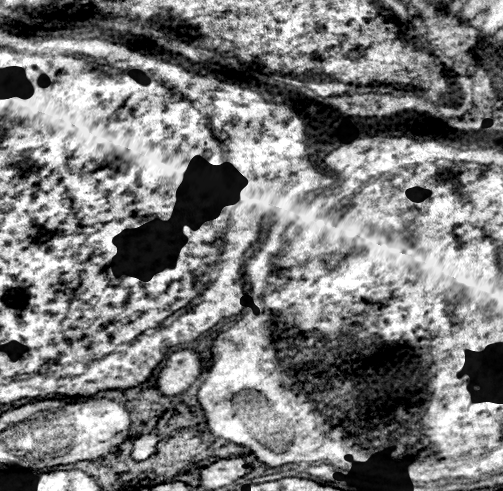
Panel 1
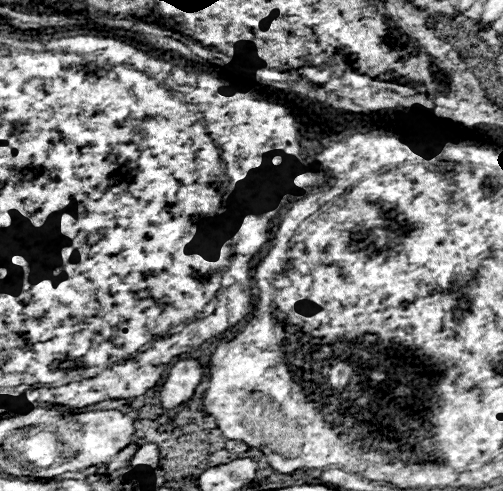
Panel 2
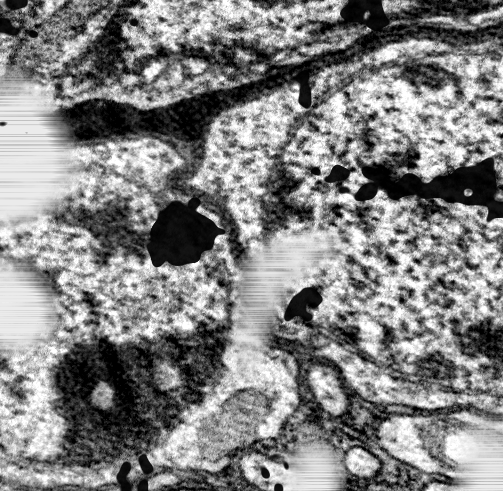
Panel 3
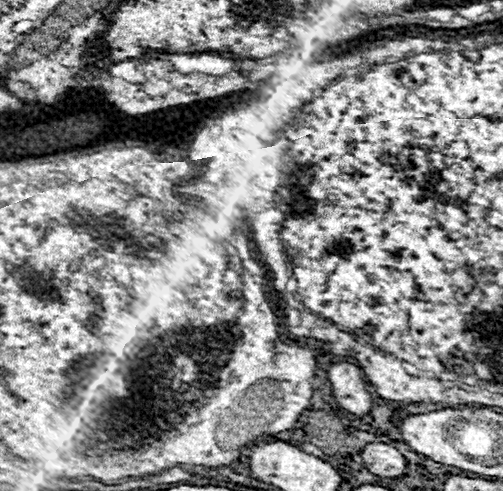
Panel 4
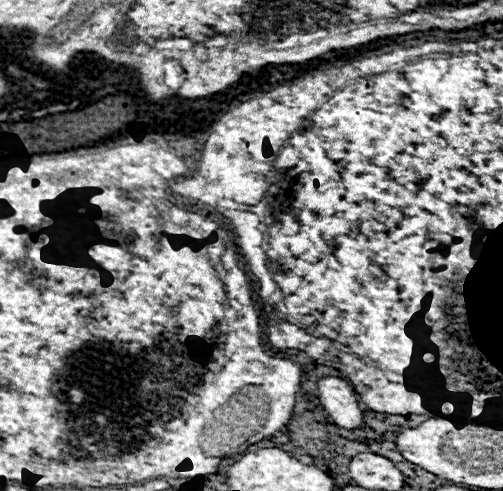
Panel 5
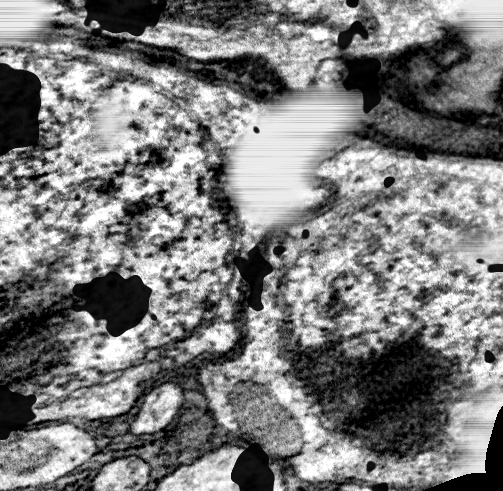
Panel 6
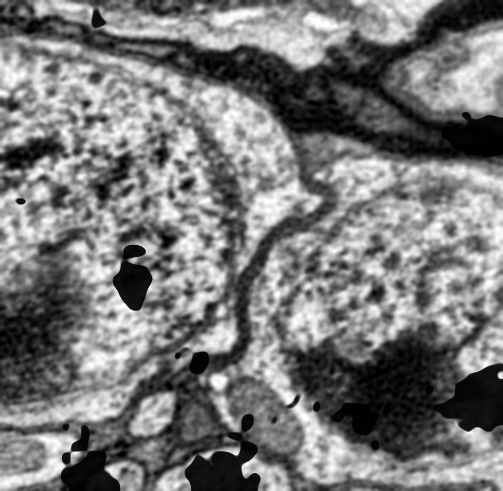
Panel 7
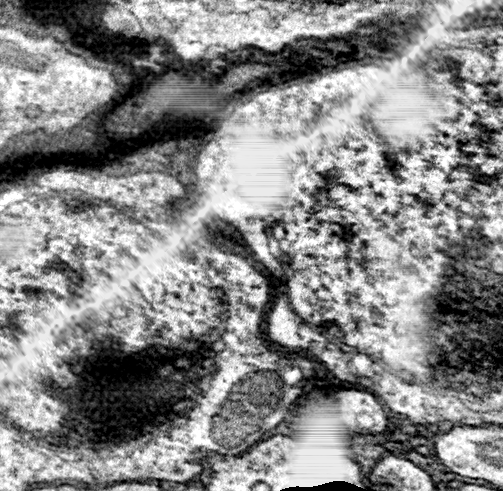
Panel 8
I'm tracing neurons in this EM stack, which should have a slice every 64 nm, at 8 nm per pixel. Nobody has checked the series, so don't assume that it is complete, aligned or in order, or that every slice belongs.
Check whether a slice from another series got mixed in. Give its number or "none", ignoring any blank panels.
none

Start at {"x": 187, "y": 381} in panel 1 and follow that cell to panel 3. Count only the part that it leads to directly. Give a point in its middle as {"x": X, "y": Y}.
{"x": 325, "y": 383}

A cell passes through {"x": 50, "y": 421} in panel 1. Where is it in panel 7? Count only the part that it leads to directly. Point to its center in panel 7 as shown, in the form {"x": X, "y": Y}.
{"x": 4, "y": 462}

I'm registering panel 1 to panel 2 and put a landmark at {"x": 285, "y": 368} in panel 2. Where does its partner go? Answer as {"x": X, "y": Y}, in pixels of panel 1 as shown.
{"x": 277, "y": 364}

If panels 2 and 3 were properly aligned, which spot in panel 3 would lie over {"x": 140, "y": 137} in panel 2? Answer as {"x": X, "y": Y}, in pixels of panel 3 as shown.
{"x": 362, "y": 137}

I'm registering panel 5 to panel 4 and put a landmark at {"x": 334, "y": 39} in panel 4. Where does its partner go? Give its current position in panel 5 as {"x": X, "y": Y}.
{"x": 342, "y": 46}

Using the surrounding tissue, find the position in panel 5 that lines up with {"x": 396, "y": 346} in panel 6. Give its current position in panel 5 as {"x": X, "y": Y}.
{"x": 106, "y": 346}

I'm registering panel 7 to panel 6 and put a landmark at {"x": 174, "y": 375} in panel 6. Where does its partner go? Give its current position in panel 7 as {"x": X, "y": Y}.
{"x": 174, "y": 375}

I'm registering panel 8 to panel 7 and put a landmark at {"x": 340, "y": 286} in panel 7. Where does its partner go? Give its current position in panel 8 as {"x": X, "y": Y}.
{"x": 168, "y": 278}

